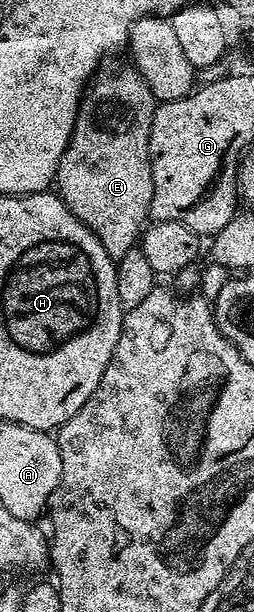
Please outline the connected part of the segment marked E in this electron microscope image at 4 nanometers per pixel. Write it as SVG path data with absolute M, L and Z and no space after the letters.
M109 64L99 67L94 73L92 83L87 87L78 106L72 138L60 158L56 192L62 197L68 210L72 210L72 214L76 214L76 218L80 218L80 222L84 222L84 226L88 226L88 230L92 230L92 234L100 238L100 246L104 246L104 250L108 250L108 254L116 262L139 243L150 216L154 183L148 138L152 130L156 101L137 68Z

